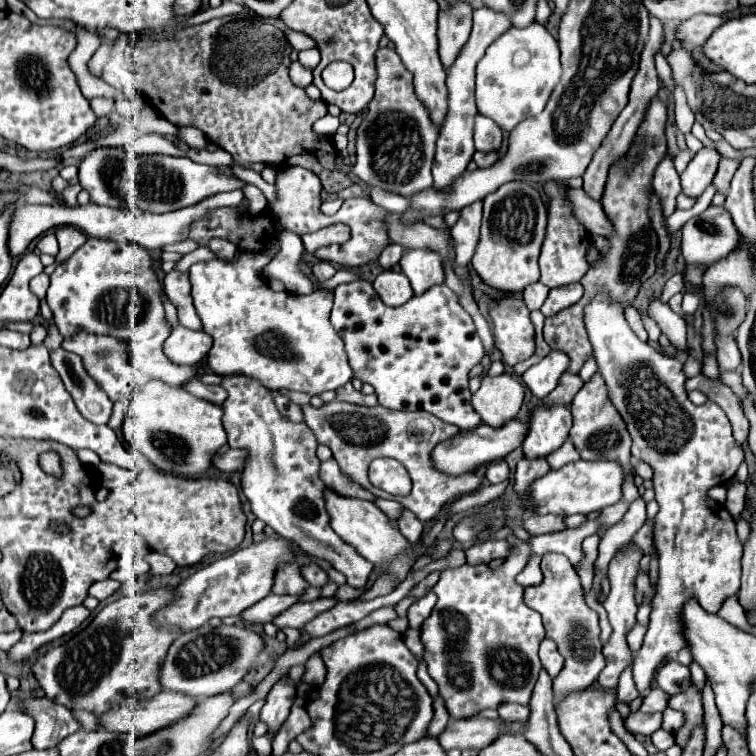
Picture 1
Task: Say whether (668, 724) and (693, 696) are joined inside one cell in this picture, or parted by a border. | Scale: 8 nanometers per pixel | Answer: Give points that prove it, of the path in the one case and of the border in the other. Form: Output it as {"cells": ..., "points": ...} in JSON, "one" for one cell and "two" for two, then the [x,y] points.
{"cells":"two","points":[[669,707],[683,712],[685,718],[682,728],[674,735]]}

